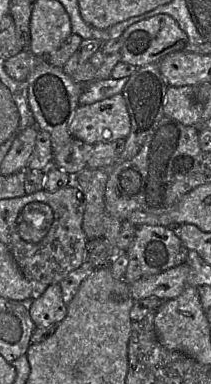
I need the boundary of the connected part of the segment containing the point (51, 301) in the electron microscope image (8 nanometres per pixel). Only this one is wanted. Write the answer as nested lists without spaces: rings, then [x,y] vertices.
[[[60,284],[50,285],[38,299],[33,300],[30,317],[37,328],[55,327],[67,315]]]

